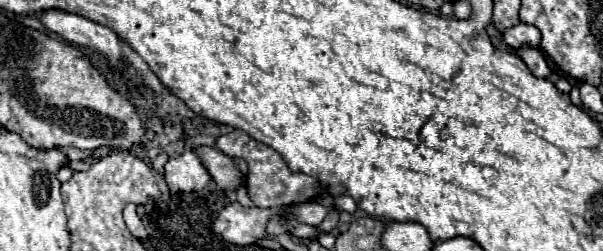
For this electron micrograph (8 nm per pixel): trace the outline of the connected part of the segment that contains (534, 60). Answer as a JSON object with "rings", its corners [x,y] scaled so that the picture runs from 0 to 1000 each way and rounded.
{"rings":[[[872,187],[872,195],[859,195],[856,203],[859,219],[862,219],[862,235],[876,259],[876,275],[889,299],[889,307],[909,307],[912,291],[909,291],[909,275],[899,275],[899,211],[892,203],[892,195],[879,195],[879,187]]]}

